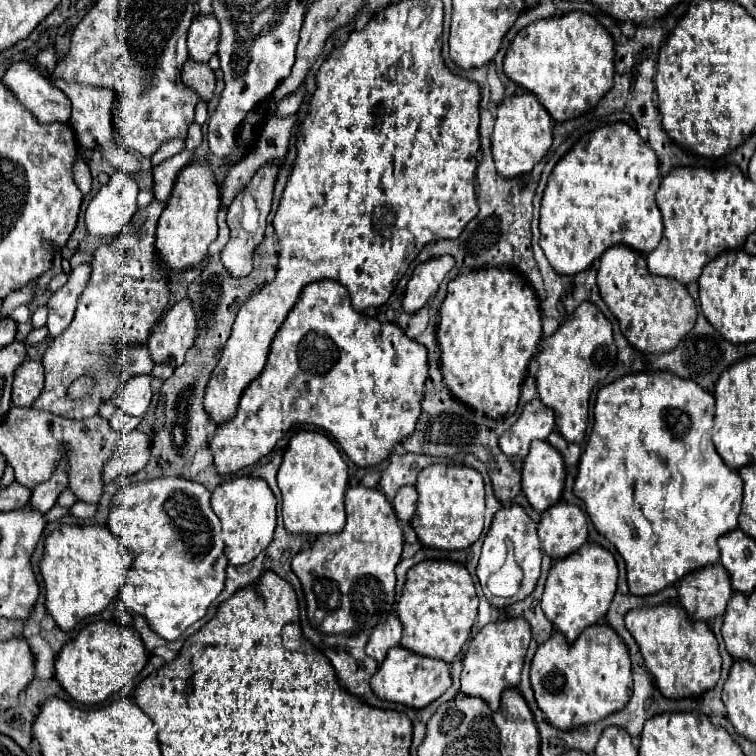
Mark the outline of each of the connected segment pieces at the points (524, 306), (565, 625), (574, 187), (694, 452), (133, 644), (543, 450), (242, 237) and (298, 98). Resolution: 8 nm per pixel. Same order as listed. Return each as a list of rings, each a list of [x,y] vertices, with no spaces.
[[[473,270],[459,274],[449,282],[447,298],[441,304],[441,324],[437,340],[441,346],[443,382],[451,394],[475,410],[483,410],[489,418],[503,418],[517,410],[521,384],[527,374],[531,356],[541,338],[541,310],[531,284],[511,270]]]
[[[585,542],[579,550],[569,554],[563,560],[557,560],[551,566],[549,578],[545,582],[545,592],[541,598],[541,608],[545,616],[553,622],[553,626],[565,634],[565,638],[571,642],[585,626],[591,626],[599,622],[613,596],[617,586],[617,562],[609,550],[605,550],[599,544]]]
[[[617,122],[591,132],[587,138],[583,136],[553,168],[541,202],[541,248],[555,272],[561,276],[579,274],[615,244],[627,244],[641,254],[655,250],[663,236],[661,212],[655,204],[659,182],[655,150],[631,126]]]
[[[637,372],[637,374],[627,374],[619,380],[603,386],[597,394],[593,414],[595,414],[595,424],[593,424],[591,436],[587,440],[587,448],[579,462],[579,474],[575,478],[573,492],[577,498],[581,498],[585,502],[585,510],[587,510],[589,518],[593,520],[595,528],[599,530],[599,534],[603,534],[609,542],[613,542],[617,552],[623,556],[623,560],[627,564],[629,592],[635,596],[657,594],[659,590],[681,580],[685,574],[715,564],[719,560],[717,538],[737,528],[737,518],[741,512],[741,496],[743,496],[743,492],[741,492],[743,482],[741,482],[739,472],[733,468],[727,468],[727,464],[723,464],[721,456],[715,452],[715,446],[711,442],[715,398],[707,390],[699,388],[699,384],[695,384],[693,380],[683,380],[671,372]]]
[[[95,620],[61,648],[55,660],[55,680],[73,700],[81,704],[99,704],[135,678],[145,668],[147,660],[149,654],[135,630]]]
[[[547,442],[531,444],[531,452],[523,462],[523,494],[533,510],[545,512],[561,500],[565,484],[565,464],[559,452]]]
[[[271,162],[263,164],[261,170],[251,178],[251,182],[235,196],[235,200],[227,208],[227,226],[231,230],[231,236],[229,236],[229,242],[225,244],[225,248],[221,250],[221,264],[235,278],[249,276],[253,270],[253,254],[255,254],[257,246],[263,242],[265,224],[267,224],[265,220],[271,210],[275,178],[277,178],[277,166]]]
[[[299,88],[295,93],[277,103],[277,108],[274,111],[275,116],[284,118],[298,111],[308,93],[302,88]]]

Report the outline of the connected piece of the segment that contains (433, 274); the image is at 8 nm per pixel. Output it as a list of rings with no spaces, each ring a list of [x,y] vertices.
[[[439,256],[419,264],[407,282],[403,310],[409,314],[421,310],[427,304],[427,300],[439,290],[439,284],[443,282],[443,278],[453,266],[455,260],[451,260],[451,256]]]

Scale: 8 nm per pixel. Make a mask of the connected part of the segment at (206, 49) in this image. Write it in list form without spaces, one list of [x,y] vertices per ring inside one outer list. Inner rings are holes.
[[[199,14],[193,18],[193,24],[187,34],[189,58],[199,62],[209,62],[209,58],[217,52],[219,44],[219,20],[215,14]]]

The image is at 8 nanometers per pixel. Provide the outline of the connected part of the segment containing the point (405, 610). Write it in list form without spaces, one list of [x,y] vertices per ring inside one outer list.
[[[423,560],[409,568],[407,582],[397,604],[397,616],[403,624],[401,646],[421,656],[453,662],[471,634],[477,618],[477,592],[463,564],[449,560]]]

